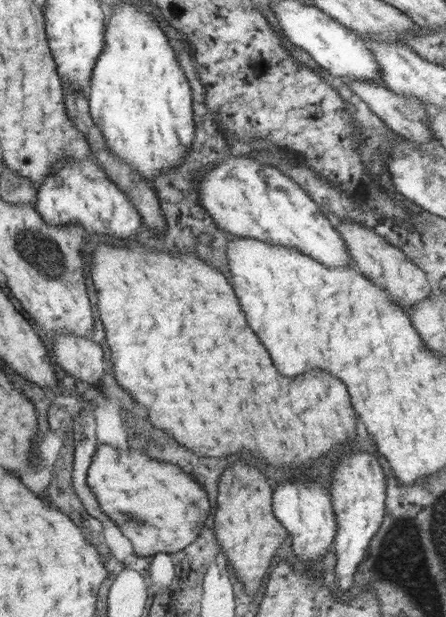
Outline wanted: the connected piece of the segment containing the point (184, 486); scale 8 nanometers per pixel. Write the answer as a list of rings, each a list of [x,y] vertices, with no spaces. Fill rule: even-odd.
[[[109,444],[100,446],[89,470],[89,484],[100,502],[104,502],[104,510],[112,512],[110,516],[122,534],[130,538],[134,554],[140,557],[186,550],[196,540],[210,512],[206,491],[200,488],[199,481],[192,480],[191,474],[188,476],[180,466],[158,462],[129,446],[126,449]],[[152,512],[160,512],[160,522]]]

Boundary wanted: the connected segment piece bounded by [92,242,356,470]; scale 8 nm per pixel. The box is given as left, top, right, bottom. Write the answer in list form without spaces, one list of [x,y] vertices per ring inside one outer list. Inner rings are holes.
[[[108,242],[100,243],[93,255],[92,275],[95,286],[98,290],[99,310],[104,322],[109,342],[112,350],[112,361],[114,362],[115,379],[119,385],[127,390],[137,407],[144,412],[146,417],[154,426],[162,426],[166,432],[172,432],[174,438],[186,446],[198,452],[200,456],[226,456],[230,452],[262,452],[262,458],[274,466],[292,466],[302,468],[310,466],[314,460],[322,458],[330,450],[338,450],[340,444],[348,444],[356,436],[356,424],[350,408],[350,396],[346,392],[346,384],[342,384],[340,377],[332,376],[330,371],[312,370],[304,372],[304,376],[296,376],[296,380],[282,376],[276,366],[272,364],[272,358],[268,350],[262,346],[254,330],[248,326],[244,312],[240,310],[238,298],[234,296],[232,286],[226,282],[226,276],[215,267],[212,267],[198,257],[196,252],[162,252],[156,248],[144,245],[140,246],[113,246]]]

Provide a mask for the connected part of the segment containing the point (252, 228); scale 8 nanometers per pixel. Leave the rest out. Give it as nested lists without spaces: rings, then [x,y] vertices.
[[[230,154],[228,158],[216,163],[216,166],[208,171],[204,182],[200,183],[200,200],[206,212],[214,219],[216,226],[227,230],[234,237],[250,237],[270,244],[296,247],[304,255],[319,260],[326,267],[344,267],[354,263],[346,242],[342,240],[342,234],[338,234],[332,228],[332,224],[320,214],[319,204],[316,204],[316,201],[298,186],[298,182],[294,182],[294,178],[288,178],[280,170],[256,162],[254,158]]]

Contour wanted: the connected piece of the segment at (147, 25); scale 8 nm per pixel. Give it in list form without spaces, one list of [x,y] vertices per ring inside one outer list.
[[[122,1],[112,9],[113,15],[107,24],[107,50],[99,60],[92,78],[89,99],[96,123],[116,155],[120,155],[128,165],[132,165],[146,181],[154,182],[174,167],[184,163],[188,150],[194,141],[193,96],[188,79],[180,64],[176,62],[176,51],[171,41],[152,14],[142,12],[138,6]]]

